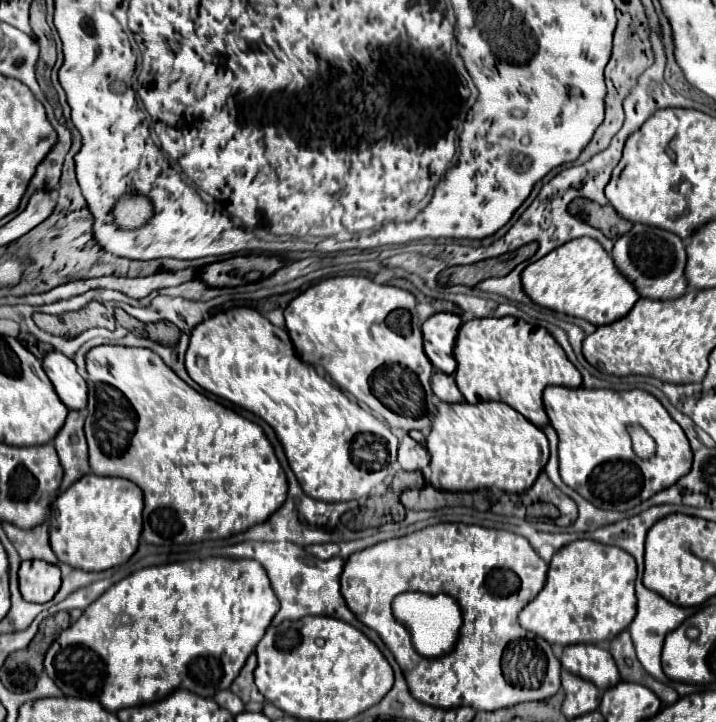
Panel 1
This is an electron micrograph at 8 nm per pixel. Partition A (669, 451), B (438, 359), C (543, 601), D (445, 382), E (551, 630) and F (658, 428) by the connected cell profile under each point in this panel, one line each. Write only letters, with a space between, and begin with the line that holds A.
A F
B
C E
D

